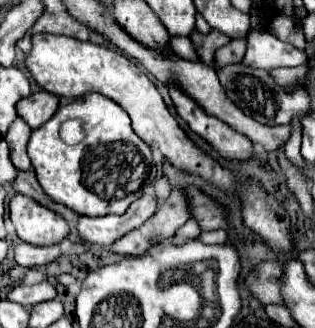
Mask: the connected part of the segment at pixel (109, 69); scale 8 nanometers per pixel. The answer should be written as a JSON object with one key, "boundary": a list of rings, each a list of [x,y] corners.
{"boundary":[[[41,33],[37,37],[31,37],[33,49],[25,57],[25,67],[37,81],[37,85],[53,95],[75,99],[85,93],[101,93],[113,101],[117,101],[131,117],[133,131],[145,141],[145,143],[155,143],[159,151],[171,161],[173,167],[189,171],[189,173],[199,173],[205,179],[211,179],[213,183],[229,189],[233,185],[233,175],[217,167],[217,163],[205,155],[179,127],[177,119],[169,113],[167,105],[163,103],[157,87],[151,83],[151,79],[141,73],[141,69],[129,61],[121,51],[105,45],[95,45],[91,41],[79,41],[73,37],[65,35],[49,35]]]}

